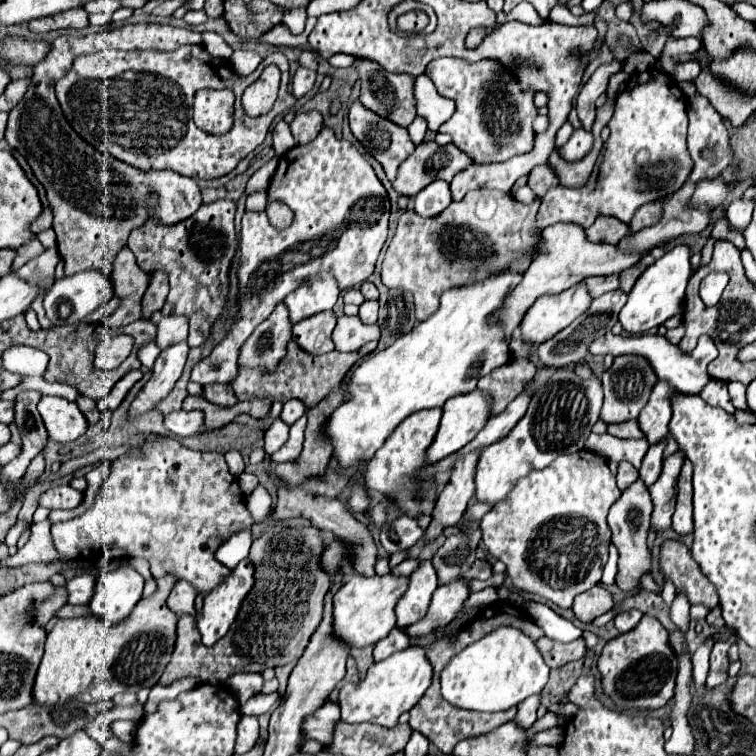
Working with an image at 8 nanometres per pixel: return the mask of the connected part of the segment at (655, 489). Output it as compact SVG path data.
M677 451L675 455L663 461L663 471L659 479L649 487L653 499L653 513L651 513L651 531L661 531L671 527L671 517L675 511L675 487L677 477L681 471L685 455Z

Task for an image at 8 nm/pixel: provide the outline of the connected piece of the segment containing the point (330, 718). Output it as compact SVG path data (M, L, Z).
M327 701L307 723L303 723L303 729L307 731L307 739L317 739L323 745L331 743L331 731L333 723L339 719L339 703Z

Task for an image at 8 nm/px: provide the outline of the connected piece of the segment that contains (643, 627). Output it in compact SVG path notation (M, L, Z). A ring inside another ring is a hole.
M645 615L639 625L615 639L607 641L597 661L601 673L601 687L619 709L661 709L669 703L677 677L677 655L669 643L667 629L655 619Z

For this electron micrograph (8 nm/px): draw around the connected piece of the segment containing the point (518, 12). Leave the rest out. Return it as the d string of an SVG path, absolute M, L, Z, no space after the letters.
M521 2L507 15L503 11L497 14L498 23L505 23L513 20L532 26L541 25L546 21L542 19L535 8L527 2Z

